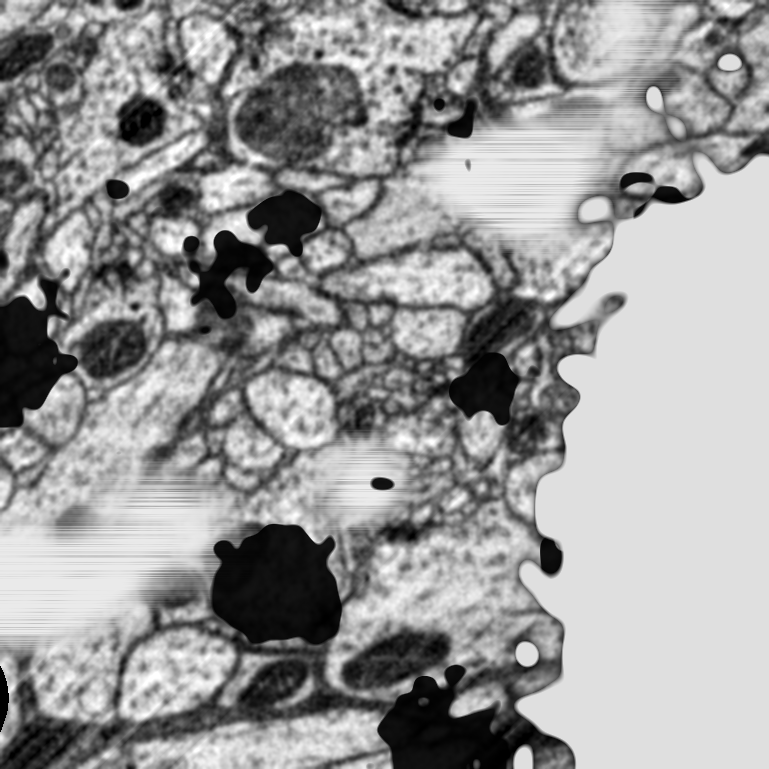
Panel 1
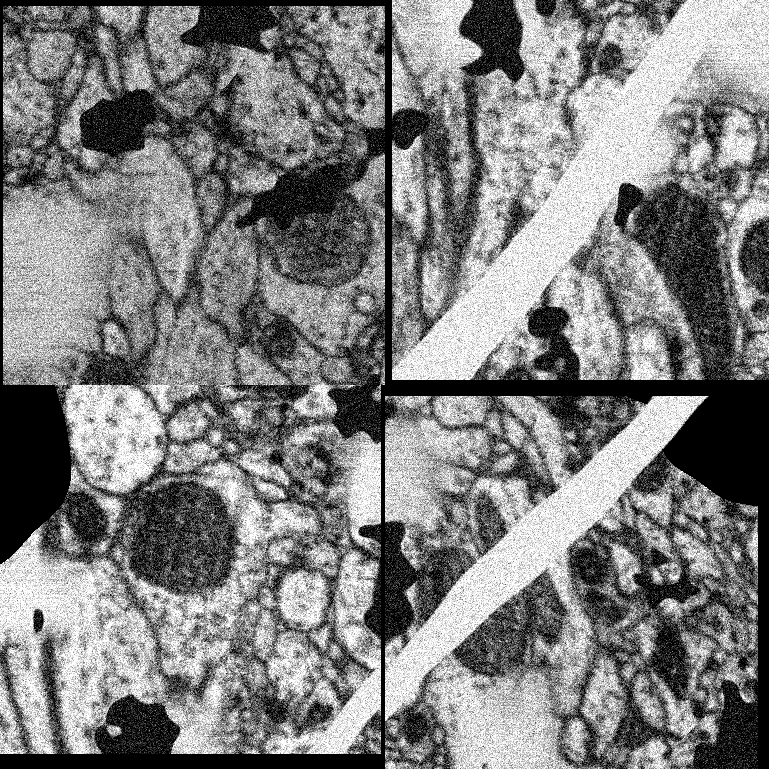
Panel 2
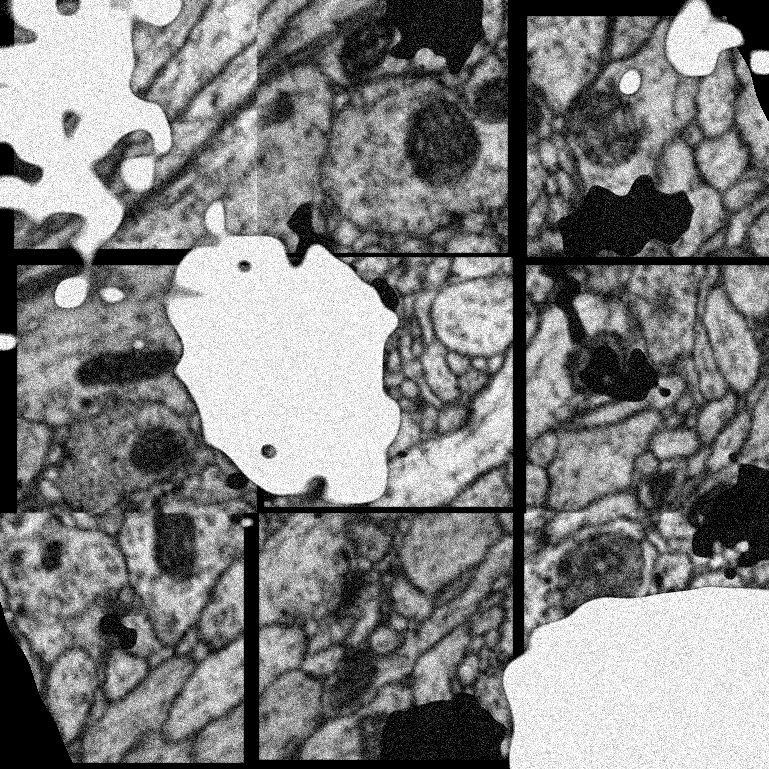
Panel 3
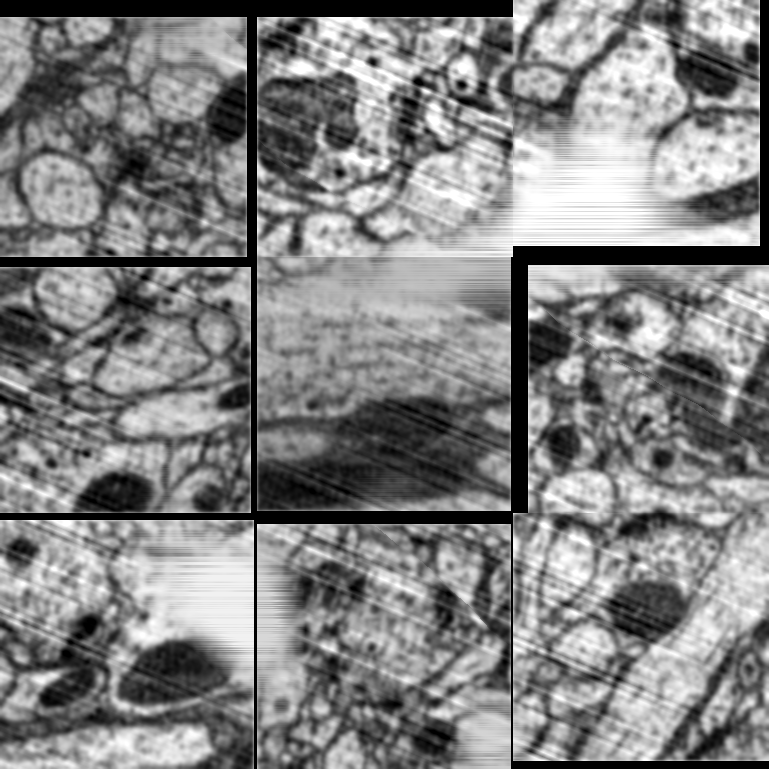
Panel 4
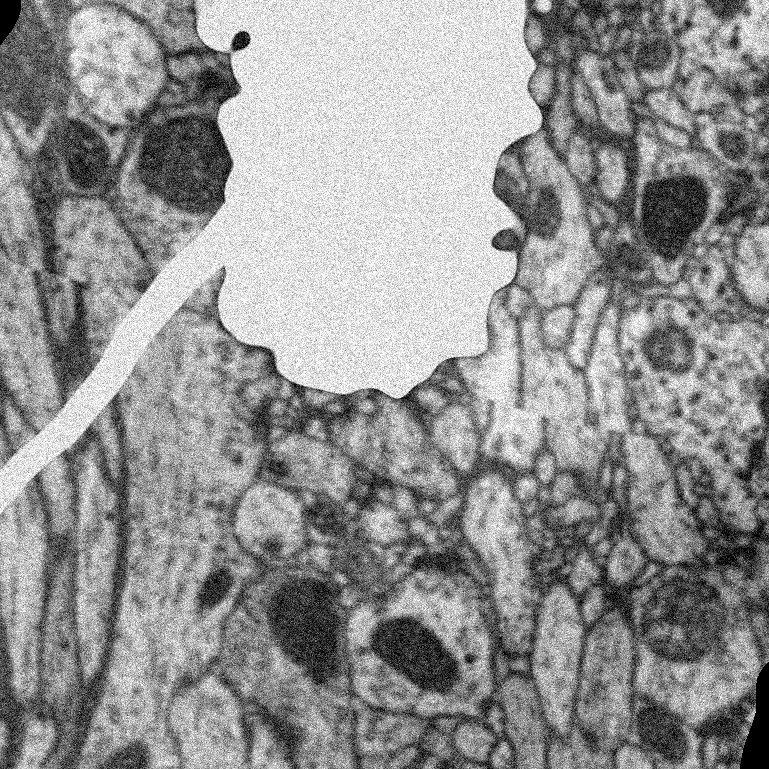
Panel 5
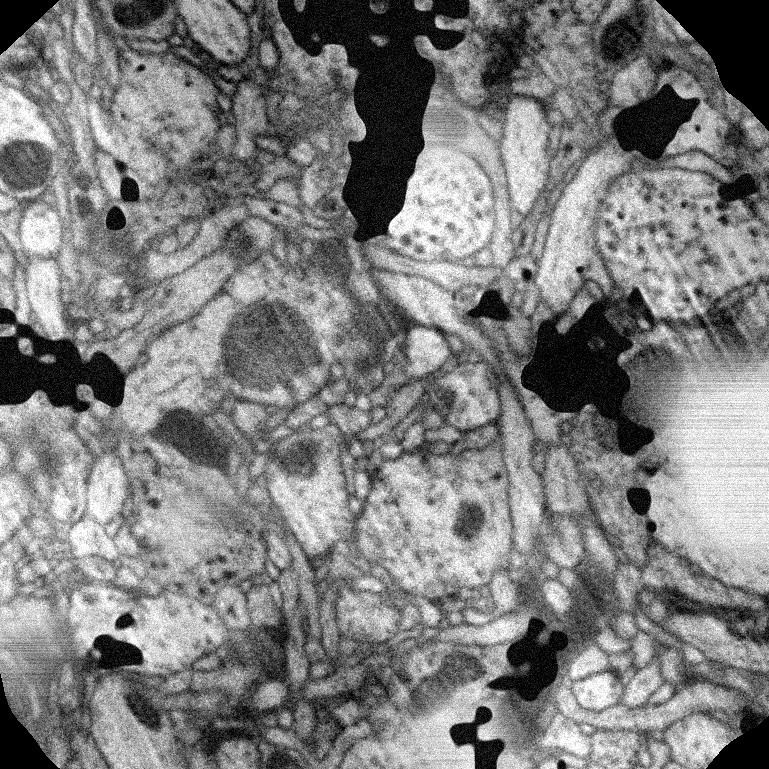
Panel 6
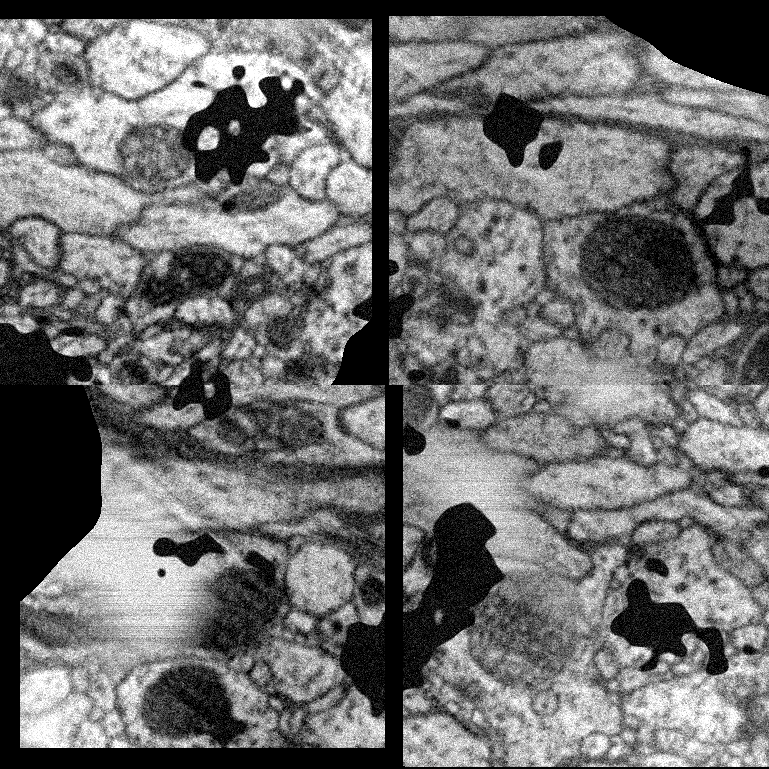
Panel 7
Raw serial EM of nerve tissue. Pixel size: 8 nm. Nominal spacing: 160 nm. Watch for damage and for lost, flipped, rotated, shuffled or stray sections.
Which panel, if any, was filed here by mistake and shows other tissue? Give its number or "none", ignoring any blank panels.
6

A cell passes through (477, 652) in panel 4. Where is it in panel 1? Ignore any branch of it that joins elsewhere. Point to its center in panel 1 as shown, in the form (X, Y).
(172, 158)

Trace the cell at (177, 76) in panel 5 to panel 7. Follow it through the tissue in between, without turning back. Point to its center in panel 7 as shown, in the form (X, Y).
(767, 283)

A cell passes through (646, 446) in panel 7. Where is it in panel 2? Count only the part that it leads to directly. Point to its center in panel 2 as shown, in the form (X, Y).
(149, 155)

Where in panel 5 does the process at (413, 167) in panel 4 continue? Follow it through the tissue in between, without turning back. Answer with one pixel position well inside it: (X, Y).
(554, 408)

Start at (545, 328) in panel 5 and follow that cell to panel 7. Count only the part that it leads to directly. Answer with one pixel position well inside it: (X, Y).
(40, 237)

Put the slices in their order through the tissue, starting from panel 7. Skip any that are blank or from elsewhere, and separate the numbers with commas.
7, 2, 5, 3, 1, 4

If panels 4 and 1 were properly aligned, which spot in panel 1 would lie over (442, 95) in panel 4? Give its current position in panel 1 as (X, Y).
(456, 89)

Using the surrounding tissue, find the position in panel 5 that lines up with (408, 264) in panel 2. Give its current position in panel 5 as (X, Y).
(70, 670)

